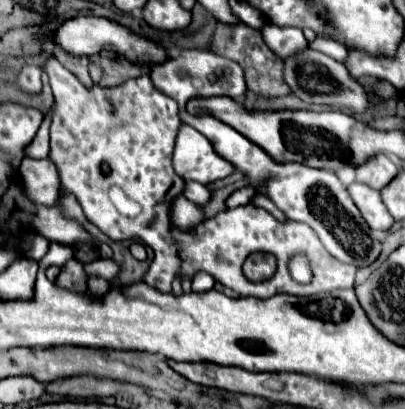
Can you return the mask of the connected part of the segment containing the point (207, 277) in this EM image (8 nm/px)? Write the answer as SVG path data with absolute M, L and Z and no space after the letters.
M196 272L194 282L192 282L192 290L194 292L206 292L206 290L214 288L214 284L216 284L216 280L212 278L212 274L208 274L208 272Z

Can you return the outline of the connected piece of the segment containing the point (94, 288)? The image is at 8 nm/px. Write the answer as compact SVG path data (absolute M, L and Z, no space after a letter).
M92 276L92 278L90 278L90 286L88 286L88 292L90 292L90 294L102 296L102 294L106 294L108 290L110 290L110 282L108 282L108 280L104 280L104 278L100 278L100 276Z

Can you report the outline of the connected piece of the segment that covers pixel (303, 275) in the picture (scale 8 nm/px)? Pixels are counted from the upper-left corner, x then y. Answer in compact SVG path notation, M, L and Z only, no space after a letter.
M294 256L290 260L290 274L296 282L310 282L310 266L308 266L308 260L304 256Z

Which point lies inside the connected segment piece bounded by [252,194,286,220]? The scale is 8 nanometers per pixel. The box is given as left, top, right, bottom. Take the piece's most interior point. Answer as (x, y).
(259, 200)

